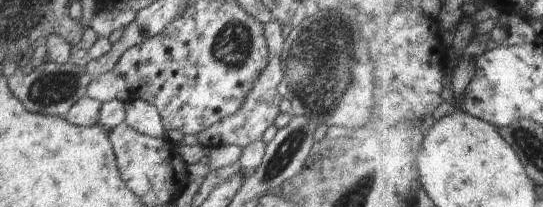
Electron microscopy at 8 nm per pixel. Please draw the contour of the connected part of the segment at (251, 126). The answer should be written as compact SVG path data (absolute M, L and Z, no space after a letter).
M272 19L263 26L264 39L266 40L269 53L266 69L261 71L260 77L254 82L252 91L246 95L242 107L234 115L228 115L228 117L220 119L218 123L214 123L214 125L195 135L200 145L210 148L218 146L246 147L246 145L250 145L254 141L260 141L264 131L274 123L276 116L280 113L278 105L282 97L278 93L277 87L280 81L282 81L282 77L284 77L280 56L282 55L282 49L285 47L285 39L282 37L281 24L276 20Z

